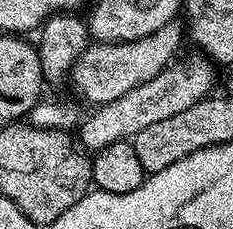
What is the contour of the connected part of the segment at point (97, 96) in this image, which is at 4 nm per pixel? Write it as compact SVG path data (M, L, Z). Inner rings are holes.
M171 23L135 41L87 44L85 51L78 56L77 63L72 66L68 81L74 84L80 96L91 101L91 106L107 105L112 103L112 99L120 99L120 95L128 95L132 87L148 83L148 79L171 64L182 45L182 37L184 41L183 26Z

